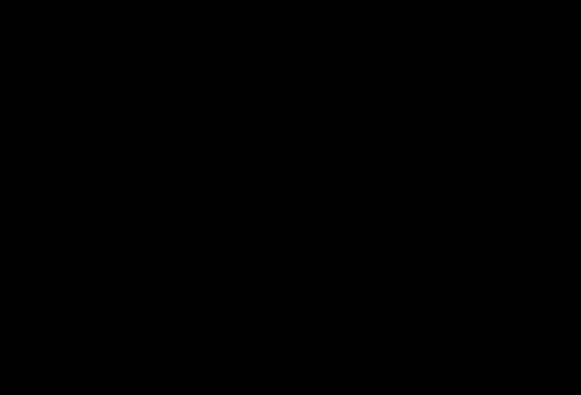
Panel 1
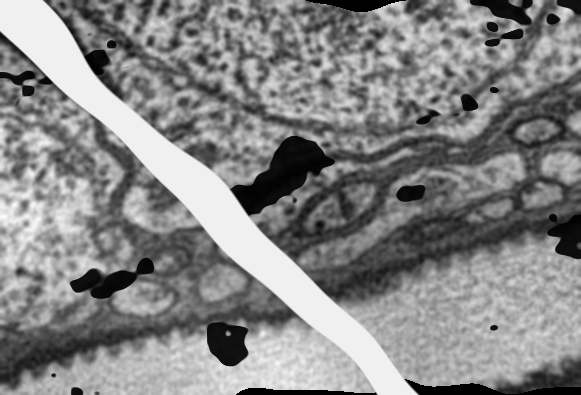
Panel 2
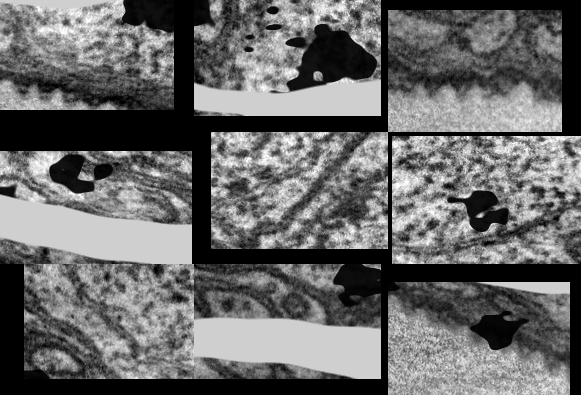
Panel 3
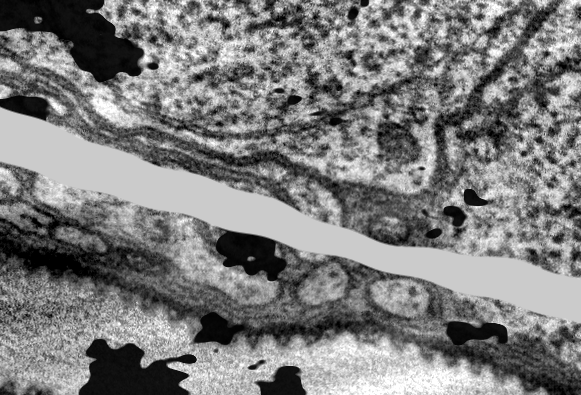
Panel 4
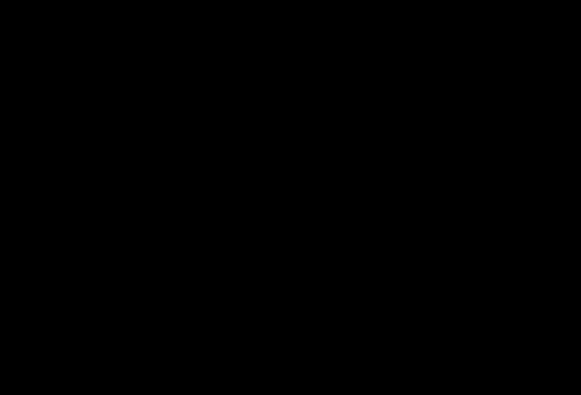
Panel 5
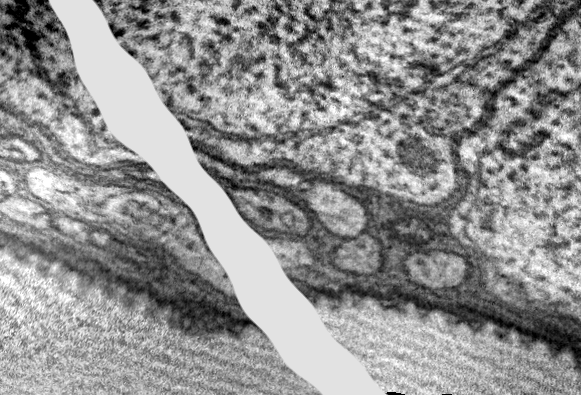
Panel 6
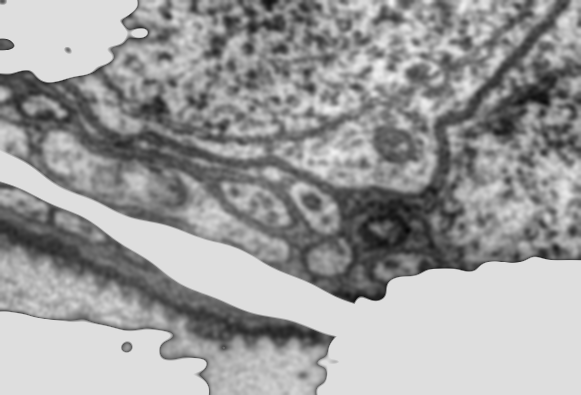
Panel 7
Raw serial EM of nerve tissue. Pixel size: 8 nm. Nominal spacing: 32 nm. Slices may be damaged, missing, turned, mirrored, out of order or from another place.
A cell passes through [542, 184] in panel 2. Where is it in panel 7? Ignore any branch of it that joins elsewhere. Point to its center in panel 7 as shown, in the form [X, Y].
[16, 199]

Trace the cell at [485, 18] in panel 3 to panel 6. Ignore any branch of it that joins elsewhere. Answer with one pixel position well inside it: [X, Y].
[364, 255]

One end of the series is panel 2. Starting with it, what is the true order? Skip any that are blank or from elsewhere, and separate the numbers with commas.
2, 6, 4, 7, 3

